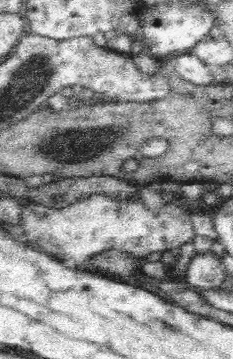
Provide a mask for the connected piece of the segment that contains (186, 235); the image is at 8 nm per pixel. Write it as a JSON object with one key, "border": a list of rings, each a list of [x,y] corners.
{"border":[[[104,194],[86,197],[61,209],[48,208],[24,200],[20,208],[19,222],[24,232],[22,240],[62,261],[73,270],[105,250],[124,252],[137,260],[144,260],[152,252],[162,253],[164,250],[192,243],[192,239],[197,235],[191,213],[184,204],[165,203],[154,212],[141,200],[116,203]]]}

